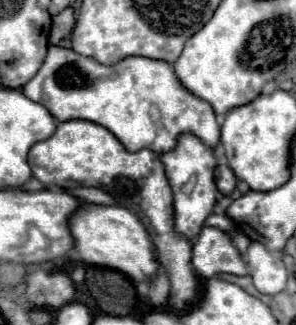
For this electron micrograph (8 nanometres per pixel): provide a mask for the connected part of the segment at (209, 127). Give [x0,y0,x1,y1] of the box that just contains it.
[23,46,219,154]

